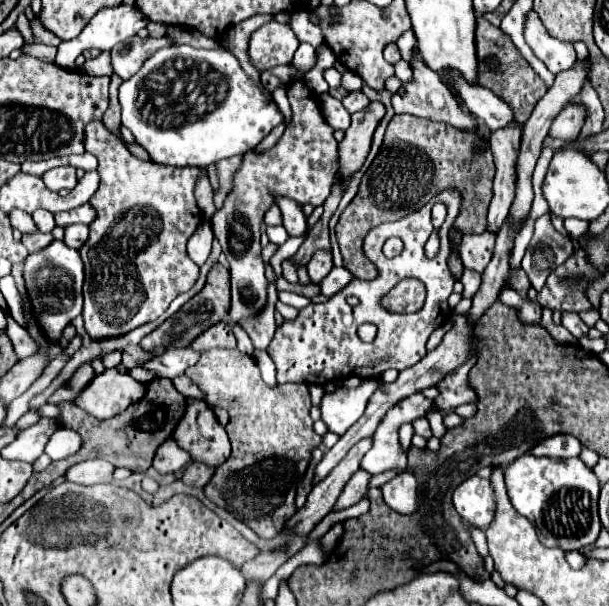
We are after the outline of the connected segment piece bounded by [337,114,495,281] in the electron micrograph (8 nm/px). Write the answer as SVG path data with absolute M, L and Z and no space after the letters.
M409 114L393 116L377 158L363 174L357 196L345 208L337 223L337 242L345 268L349 268L357 278L373 280L377 276L375 266L369 264L369 260L363 256L363 248L359 248L363 244L363 236L383 222L393 222L415 212L417 208L425 206L433 196L437 196L437 192L443 192L447 188L455 188L461 194L463 204L453 228L461 234L485 232L487 208L493 196L491 186L495 176L495 164L491 150L479 156L473 154L473 148L479 144L479 140L481 138L477 133L457 130L449 124L431 122Z

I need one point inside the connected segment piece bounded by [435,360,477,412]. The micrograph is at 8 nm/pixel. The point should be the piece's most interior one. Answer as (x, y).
(455, 390)

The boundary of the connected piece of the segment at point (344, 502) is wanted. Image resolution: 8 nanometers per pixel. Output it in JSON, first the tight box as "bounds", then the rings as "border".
{"bounds":[333,470,369,512],"border":[[[357,470],[351,480],[345,484],[343,488],[343,494],[339,494],[339,502],[335,502],[335,508],[333,512],[339,512],[339,510],[345,510],[353,504],[357,504],[365,494],[367,494],[367,482],[369,482],[369,474],[363,472],[363,470]]]}

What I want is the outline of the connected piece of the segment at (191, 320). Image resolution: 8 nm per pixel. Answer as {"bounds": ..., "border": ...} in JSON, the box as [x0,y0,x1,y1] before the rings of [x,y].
{"bounds":[139,264,229,352],"border":[[[215,264],[207,276],[203,290],[195,294],[189,302],[185,302],[183,308],[171,318],[167,318],[157,330],[145,336],[139,346],[145,352],[165,352],[169,348],[187,348],[191,340],[199,336],[199,332],[205,332],[207,328],[211,328],[211,324],[221,322],[227,316],[227,312],[229,312],[229,270],[221,264]]]}

